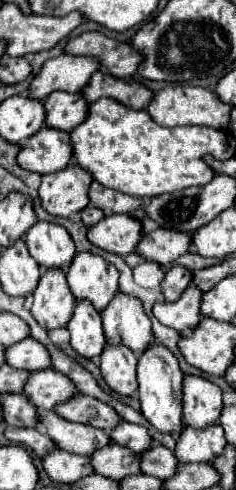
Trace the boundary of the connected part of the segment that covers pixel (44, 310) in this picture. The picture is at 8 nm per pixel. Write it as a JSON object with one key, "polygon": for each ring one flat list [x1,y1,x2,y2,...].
{"polygon":[[46,268,32,292,32,314,48,330,66,326,72,318,76,298,72,296,62,268]]}

